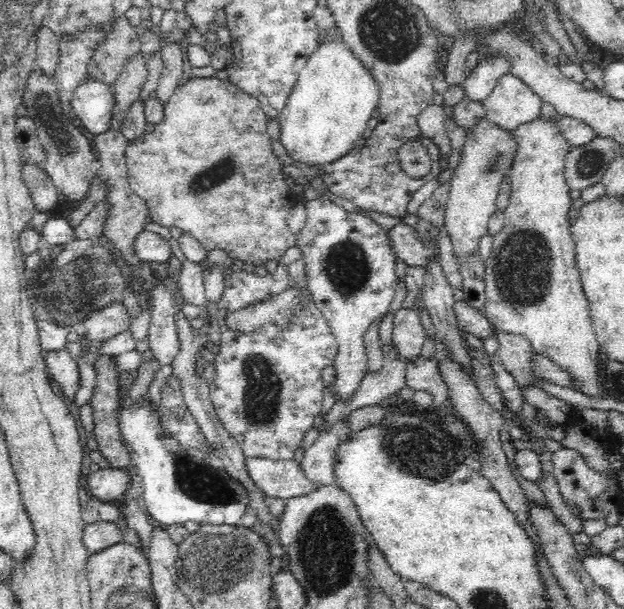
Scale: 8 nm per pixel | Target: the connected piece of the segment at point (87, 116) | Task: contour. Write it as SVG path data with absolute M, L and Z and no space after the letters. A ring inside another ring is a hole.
M84 79L74 91L71 110L88 132L97 135L111 129L115 102L110 83Z

